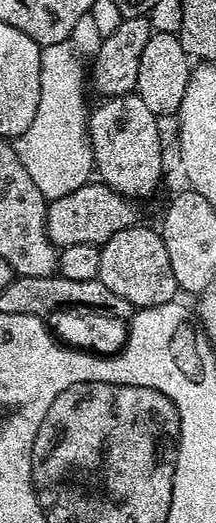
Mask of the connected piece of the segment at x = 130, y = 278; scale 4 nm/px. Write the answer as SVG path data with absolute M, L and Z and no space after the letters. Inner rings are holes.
M134 226L117 235L115 243L112 245L113 272L115 277L117 276L118 284L116 287L119 289L120 295L124 296L130 305L135 304L139 310L154 308L160 304L171 304L178 299L179 273L175 267L173 253L169 247L168 239L158 229L157 232L153 228Z

